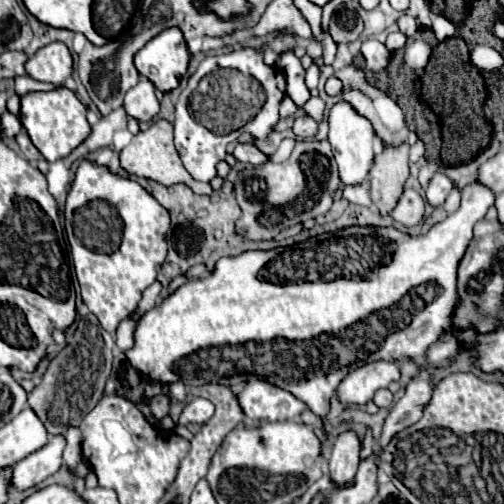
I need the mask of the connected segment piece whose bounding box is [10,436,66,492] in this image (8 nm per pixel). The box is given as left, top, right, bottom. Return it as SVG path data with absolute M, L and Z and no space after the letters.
M52 436L44 448L26 456L26 460L20 460L18 464L14 464L10 486L16 492L22 492L22 490L28 490L28 488L40 484L48 476L56 474L62 466L64 444L66 442L62 436Z

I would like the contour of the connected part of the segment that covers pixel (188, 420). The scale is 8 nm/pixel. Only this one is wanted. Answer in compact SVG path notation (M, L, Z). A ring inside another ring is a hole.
M192 398L180 414L180 424L184 424L184 426L186 424L204 424L212 418L212 414L214 414L214 404L210 400Z

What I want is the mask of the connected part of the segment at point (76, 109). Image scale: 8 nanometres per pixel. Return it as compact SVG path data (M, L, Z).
M58 88L52 92L30 92L22 96L20 102L22 102L20 122L24 130L28 132L30 140L34 142L34 146L38 148L38 152L48 162L66 158L90 134L90 124L86 120L86 108L76 98L76 94L68 88Z

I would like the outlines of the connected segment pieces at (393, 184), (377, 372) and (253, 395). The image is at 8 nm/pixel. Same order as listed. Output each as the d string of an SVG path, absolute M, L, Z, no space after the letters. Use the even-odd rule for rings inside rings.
M408 144L398 148L386 148L374 158L374 168L370 170L372 184L372 204L386 216L394 210L402 198L404 184L408 180Z
M378 360L348 372L336 394L344 404L366 404L372 400L376 390L388 388L394 380L400 380L400 364L396 360Z
M248 380L246 388L238 394L238 400L250 420L298 420L308 408L302 400L268 380Z

